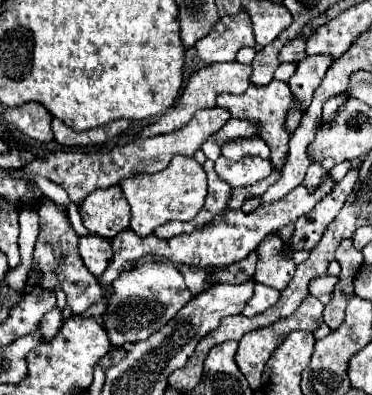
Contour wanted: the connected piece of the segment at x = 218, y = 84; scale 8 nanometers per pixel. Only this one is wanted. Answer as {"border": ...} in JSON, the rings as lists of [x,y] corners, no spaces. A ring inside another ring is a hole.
{"border":[[[232,61],[232,63],[218,63],[218,65],[208,65],[208,67],[202,67],[198,73],[194,73],[184,89],[184,93],[180,95],[180,99],[172,105],[172,109],[168,109],[156,123],[152,125],[146,125],[138,137],[140,139],[150,139],[150,137],[156,137],[156,135],[162,135],[162,133],[170,133],[170,131],[176,131],[180,127],[184,127],[192,115],[200,109],[212,109],[216,107],[216,97],[220,93],[244,93],[250,85],[250,73],[252,73],[252,67],[250,65],[242,65],[238,61]]]}

